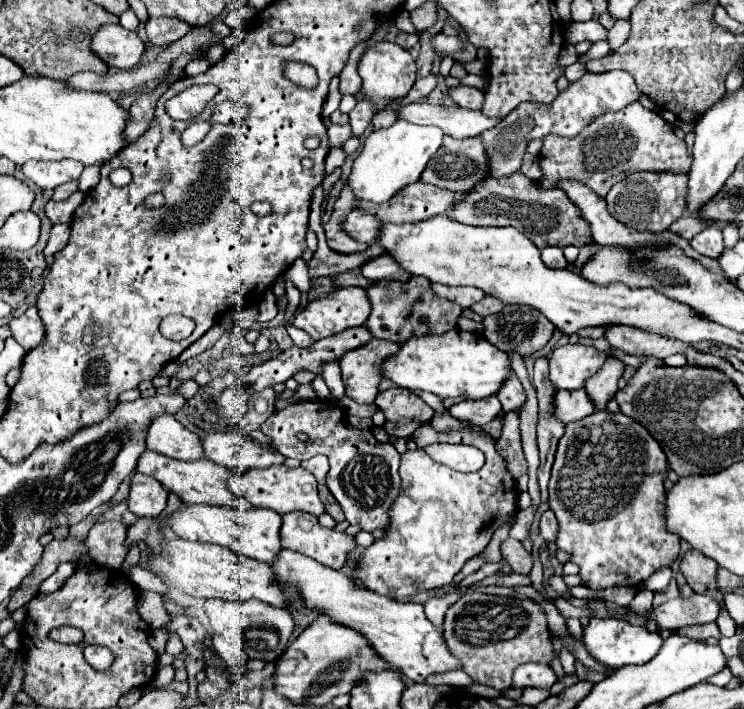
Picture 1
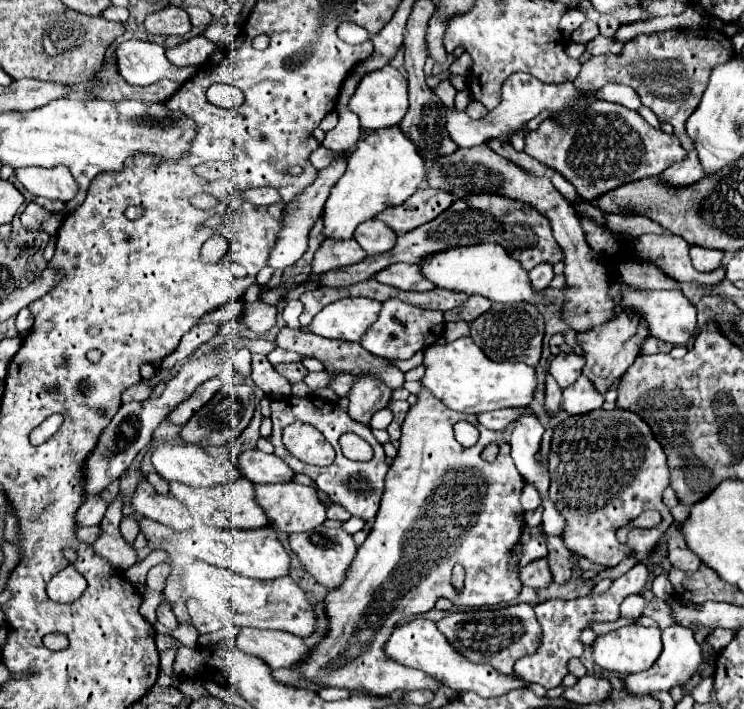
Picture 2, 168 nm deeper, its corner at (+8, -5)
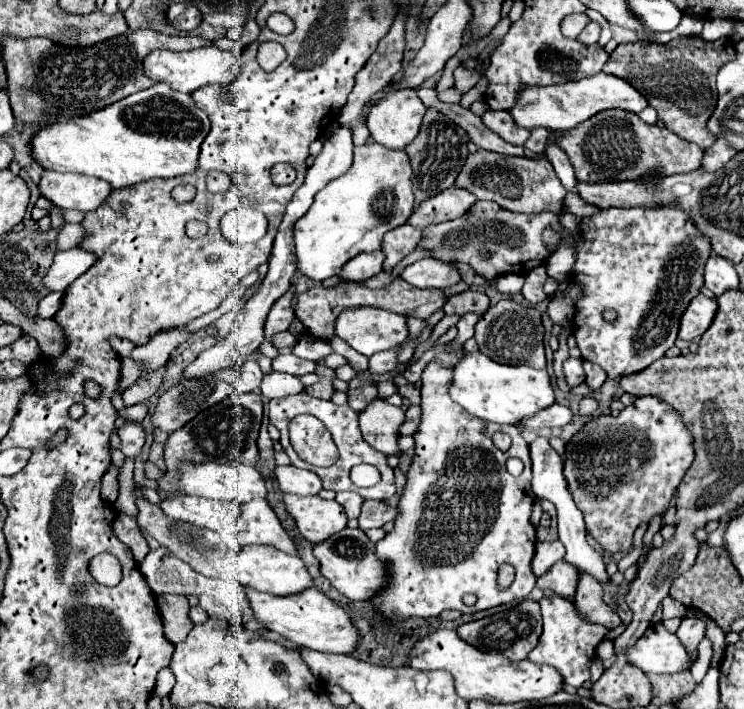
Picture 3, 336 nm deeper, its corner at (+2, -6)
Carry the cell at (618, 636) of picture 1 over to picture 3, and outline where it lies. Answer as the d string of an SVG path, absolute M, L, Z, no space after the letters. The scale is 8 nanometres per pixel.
M658 623L658 627L650 625L636 645L628 649L628 661L644 673L676 675L688 671L696 659L698 655L690 657L678 637L666 631L662 623Z

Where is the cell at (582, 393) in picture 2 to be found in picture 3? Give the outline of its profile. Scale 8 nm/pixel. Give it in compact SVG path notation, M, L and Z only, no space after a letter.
M584 361L582 365L584 365L584 371L586 371L586 385L588 385L590 389L594 389L594 391L600 389L602 383L606 381L604 369L598 367L598 365L594 365L594 363L590 363L590 361Z

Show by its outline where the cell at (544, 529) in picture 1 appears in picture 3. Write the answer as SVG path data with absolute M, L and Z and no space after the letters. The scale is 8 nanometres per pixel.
M580 573L578 591L574 595L574 605L580 617L584 617L586 621L594 621L608 629L616 629L620 625L620 617L616 615L616 611L612 611L612 607L604 603L602 585L586 573Z

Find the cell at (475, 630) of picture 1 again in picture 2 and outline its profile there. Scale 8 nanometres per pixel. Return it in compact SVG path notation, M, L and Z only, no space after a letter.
M514 604L468 612L454 610L442 620L438 620L436 626L452 644L452 648L456 648L456 652L460 652L466 660L474 664L490 664L500 674L512 674L514 662L522 656L530 656L532 652L536 652L536 646L540 646L542 636L542 628L530 604Z

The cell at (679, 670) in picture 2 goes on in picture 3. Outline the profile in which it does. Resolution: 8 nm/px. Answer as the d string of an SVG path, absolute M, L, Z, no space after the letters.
M684 617L680 629L676 631L682 645L692 653L696 651L698 643L704 639L704 633L706 633L706 621L700 617Z

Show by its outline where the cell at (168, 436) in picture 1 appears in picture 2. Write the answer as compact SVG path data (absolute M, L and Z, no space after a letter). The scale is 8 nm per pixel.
M154 442L154 452L152 452L152 464L156 472L164 480L178 480L182 484L190 486L216 486L216 484L228 484L234 478L240 476L238 468L232 462L222 462L220 458L214 458L206 454L202 448L194 446L176 446L170 442Z

